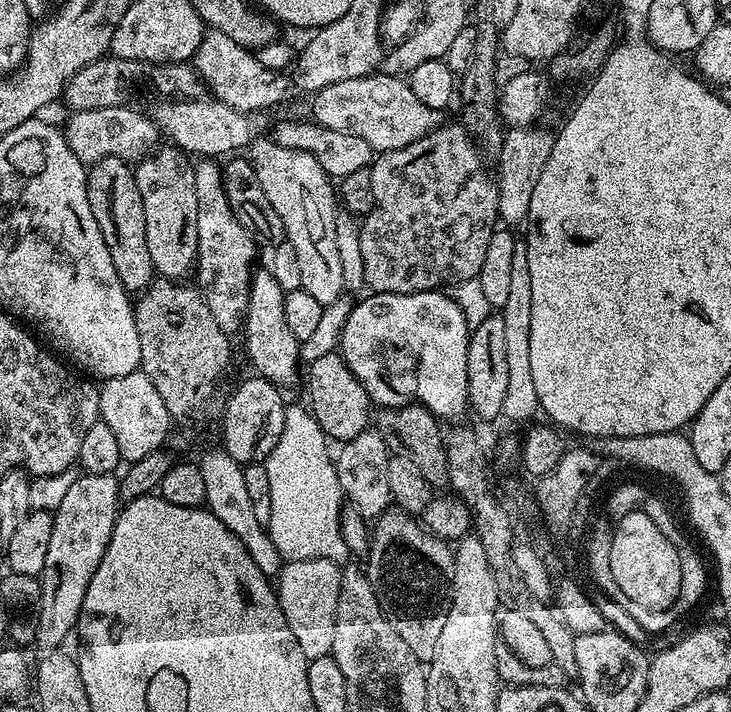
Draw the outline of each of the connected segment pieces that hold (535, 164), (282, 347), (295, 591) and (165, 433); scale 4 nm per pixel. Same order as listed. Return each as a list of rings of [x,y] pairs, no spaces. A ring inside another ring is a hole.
[[[508,128],[504,133],[500,159],[494,164],[494,179],[498,186],[498,217],[505,225],[523,225],[528,218],[530,198],[534,195],[534,186],[538,186],[538,177],[546,170],[546,158],[556,141],[555,135],[544,128]]]
[[[257,271],[252,278],[252,284],[248,287],[248,314],[242,325],[242,337],[244,336],[244,348],[248,351],[248,360],[252,363],[251,371],[255,375],[264,377],[272,384],[285,386],[296,380],[296,371],[301,371],[300,343],[290,334],[290,326],[286,326],[286,314],[282,314],[284,305],[284,291],[278,282],[274,282],[271,271]]]
[[[326,556],[292,558],[281,567],[275,581],[276,597],[280,599],[280,609],[298,642],[298,650],[306,659],[317,660],[331,653],[334,646],[334,626],[338,618],[338,586],[340,585],[341,565]]]
[[[137,370],[122,374],[122,378],[110,378],[103,381],[99,389],[100,419],[106,422],[106,426],[110,426],[114,439],[118,441],[121,461],[141,460],[146,458],[146,454],[165,447],[174,418],[166,410],[166,402],[162,402],[154,382],[150,382],[144,372]]]

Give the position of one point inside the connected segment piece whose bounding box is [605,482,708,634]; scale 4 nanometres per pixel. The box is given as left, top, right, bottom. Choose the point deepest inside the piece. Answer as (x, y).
(627, 498)

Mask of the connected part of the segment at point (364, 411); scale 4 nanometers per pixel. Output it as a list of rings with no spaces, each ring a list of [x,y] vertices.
[[[332,351],[315,359],[307,365],[308,371],[308,401],[307,407],[312,416],[322,426],[325,437],[329,441],[343,442],[362,434],[369,427],[368,408],[370,401],[362,382],[354,378],[350,366],[340,357],[339,351]]]

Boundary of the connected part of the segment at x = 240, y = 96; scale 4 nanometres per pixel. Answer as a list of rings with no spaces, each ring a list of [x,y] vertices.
[[[215,30],[205,31],[194,57],[194,67],[207,91],[209,88],[215,99],[239,112],[267,113],[268,108],[282,103],[288,96],[288,76],[283,71],[272,72],[262,66],[249,49],[238,46],[234,38],[226,38],[226,34]]]

